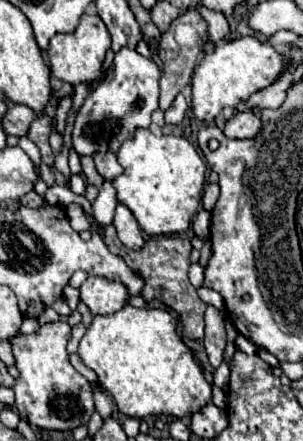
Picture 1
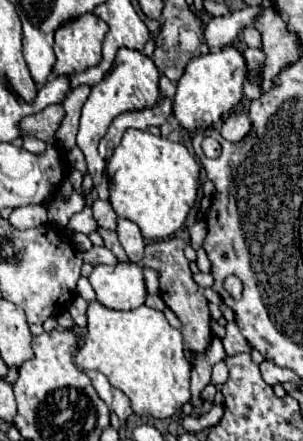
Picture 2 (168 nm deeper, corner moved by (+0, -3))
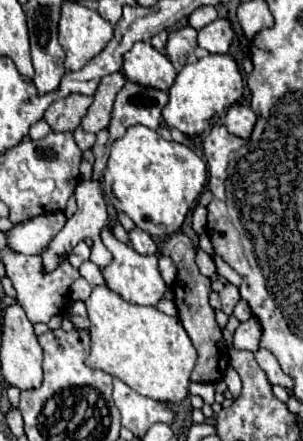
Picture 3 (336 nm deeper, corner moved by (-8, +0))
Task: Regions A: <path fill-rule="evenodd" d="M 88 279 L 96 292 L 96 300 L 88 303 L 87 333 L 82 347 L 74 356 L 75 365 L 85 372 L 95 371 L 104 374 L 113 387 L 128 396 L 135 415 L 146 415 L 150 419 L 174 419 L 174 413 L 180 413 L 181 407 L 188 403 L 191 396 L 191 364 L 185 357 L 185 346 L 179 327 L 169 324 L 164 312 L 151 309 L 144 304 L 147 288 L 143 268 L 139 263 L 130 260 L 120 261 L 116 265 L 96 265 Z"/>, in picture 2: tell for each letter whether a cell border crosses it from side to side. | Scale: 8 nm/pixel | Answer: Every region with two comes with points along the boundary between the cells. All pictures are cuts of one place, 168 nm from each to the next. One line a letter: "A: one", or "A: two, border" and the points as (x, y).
A: two, border (96, 300), (110, 308), (125, 310), (143, 304)

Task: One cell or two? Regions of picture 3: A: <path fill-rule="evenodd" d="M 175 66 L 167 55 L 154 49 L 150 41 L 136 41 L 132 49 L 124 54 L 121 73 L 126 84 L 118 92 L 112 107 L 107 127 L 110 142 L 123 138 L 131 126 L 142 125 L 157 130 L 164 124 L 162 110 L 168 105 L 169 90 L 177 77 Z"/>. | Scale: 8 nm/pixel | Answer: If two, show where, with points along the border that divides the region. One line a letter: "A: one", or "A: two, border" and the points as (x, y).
A: two, border (126, 81), (133, 81), (146, 87), (168, 91)

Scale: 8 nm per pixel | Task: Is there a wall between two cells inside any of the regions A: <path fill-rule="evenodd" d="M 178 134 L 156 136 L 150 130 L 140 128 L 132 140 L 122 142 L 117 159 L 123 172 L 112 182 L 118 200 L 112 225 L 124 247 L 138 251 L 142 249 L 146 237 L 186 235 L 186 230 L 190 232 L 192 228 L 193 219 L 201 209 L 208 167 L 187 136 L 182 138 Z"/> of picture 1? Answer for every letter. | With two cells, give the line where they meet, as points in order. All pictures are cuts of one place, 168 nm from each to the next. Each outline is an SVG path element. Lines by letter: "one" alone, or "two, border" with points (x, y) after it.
A: two, border (118, 202), (123, 203), (129, 209), (139, 228), (146, 236)

